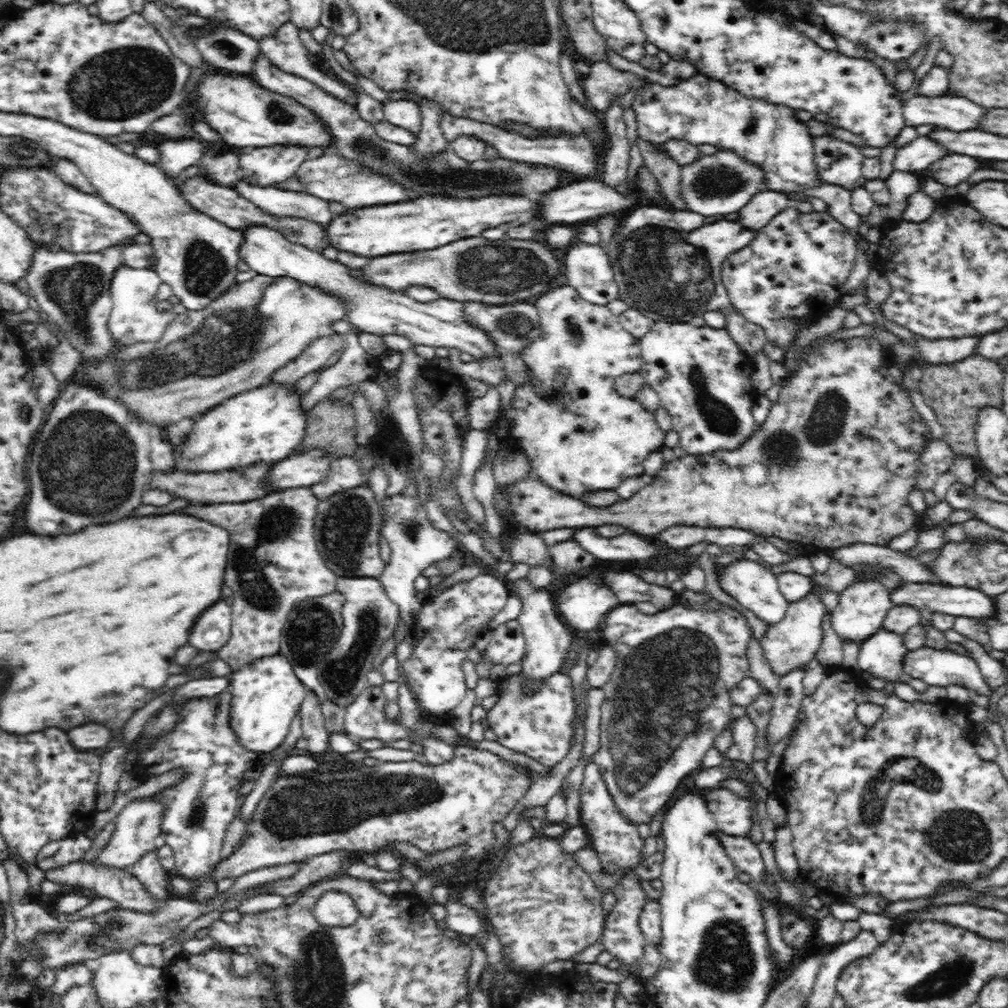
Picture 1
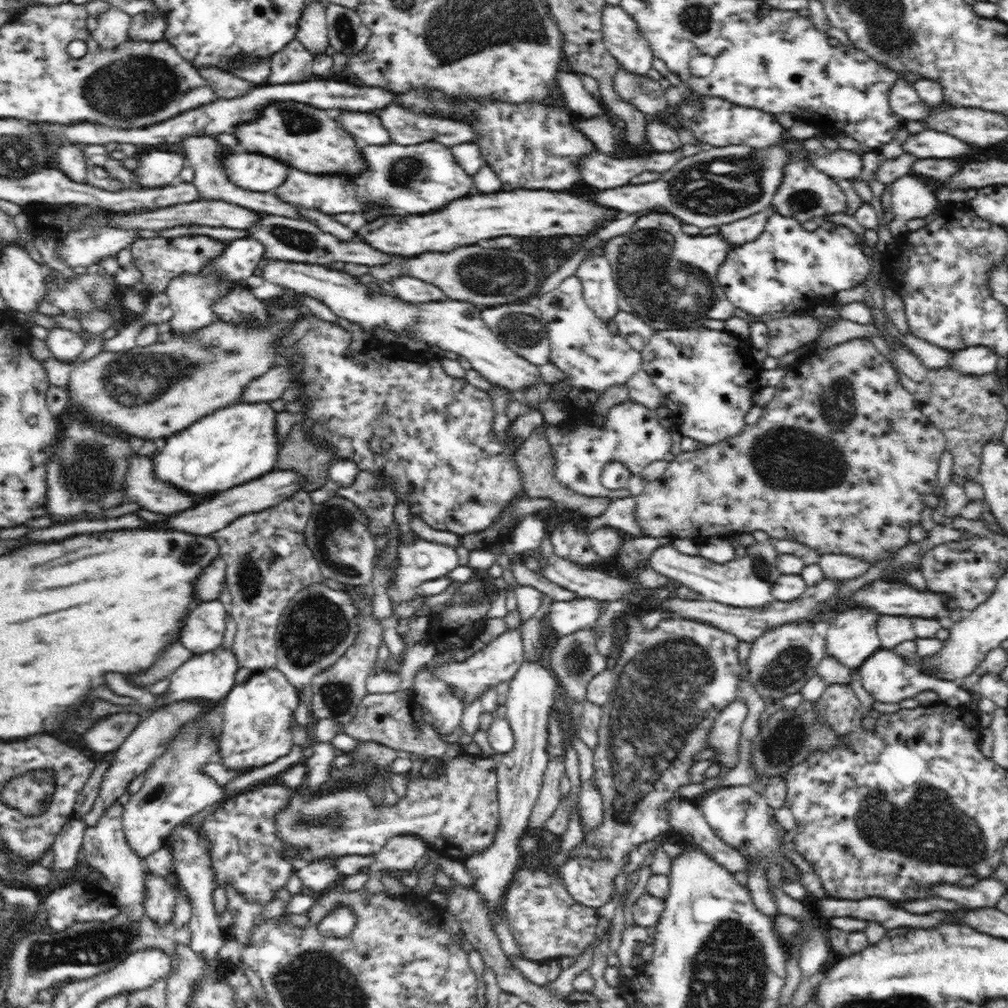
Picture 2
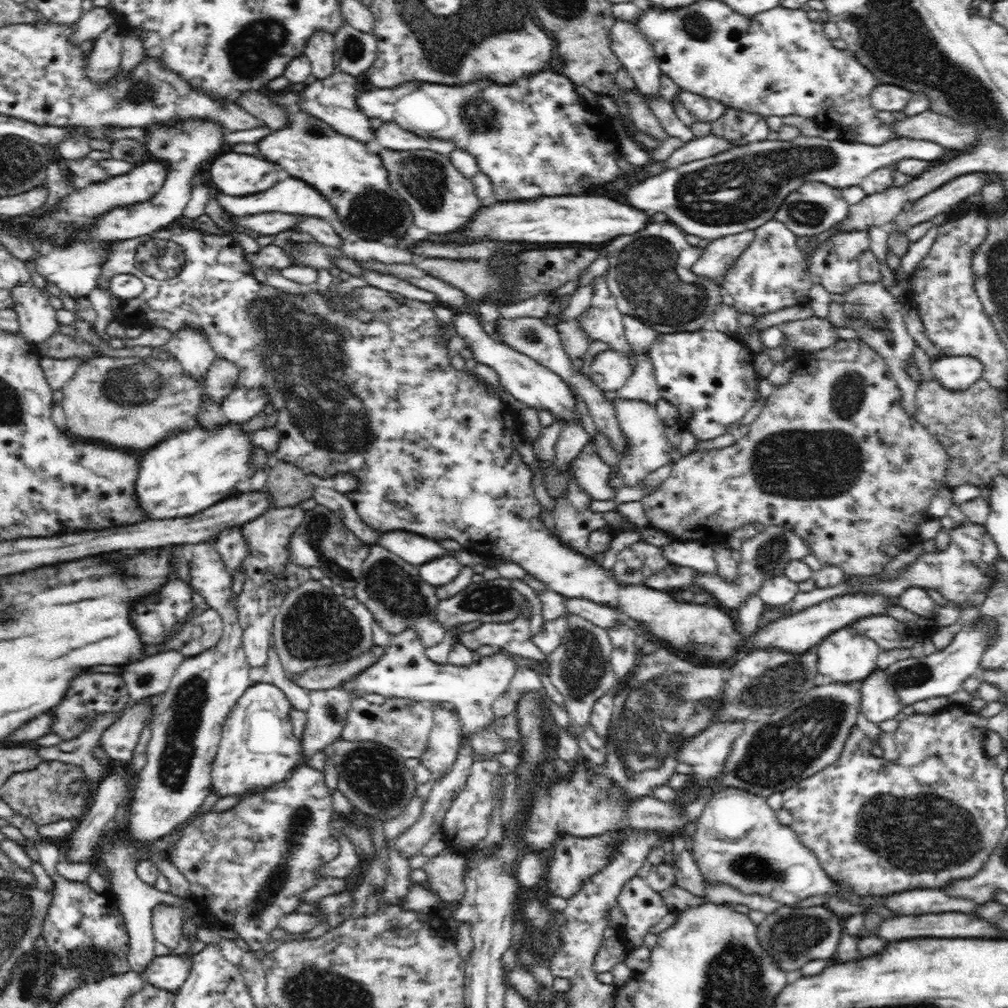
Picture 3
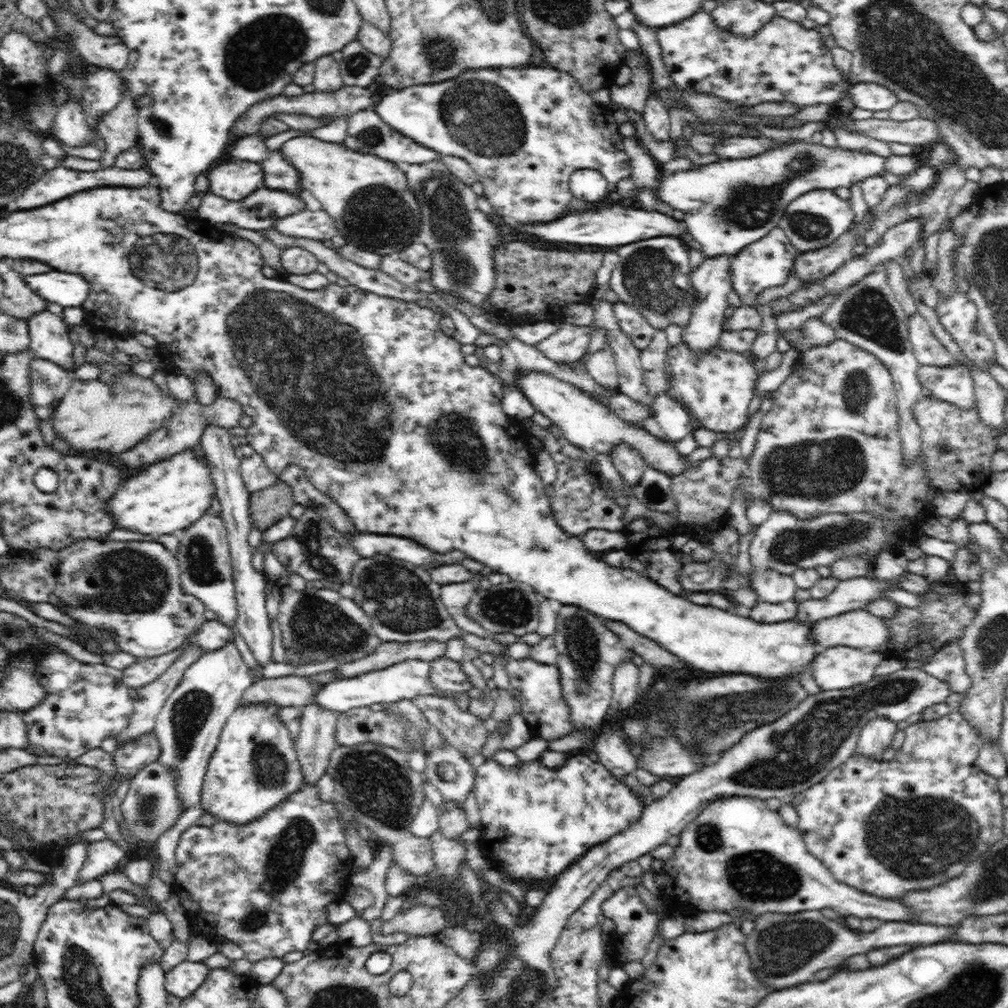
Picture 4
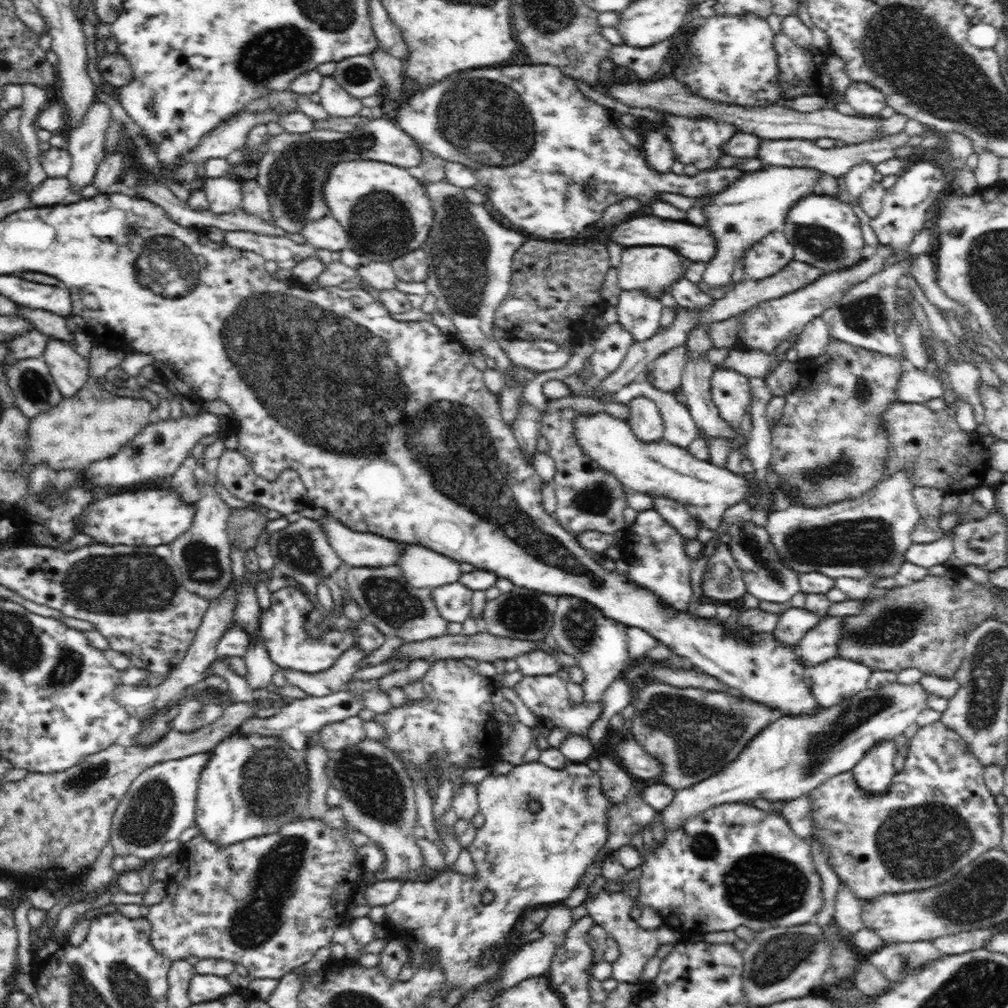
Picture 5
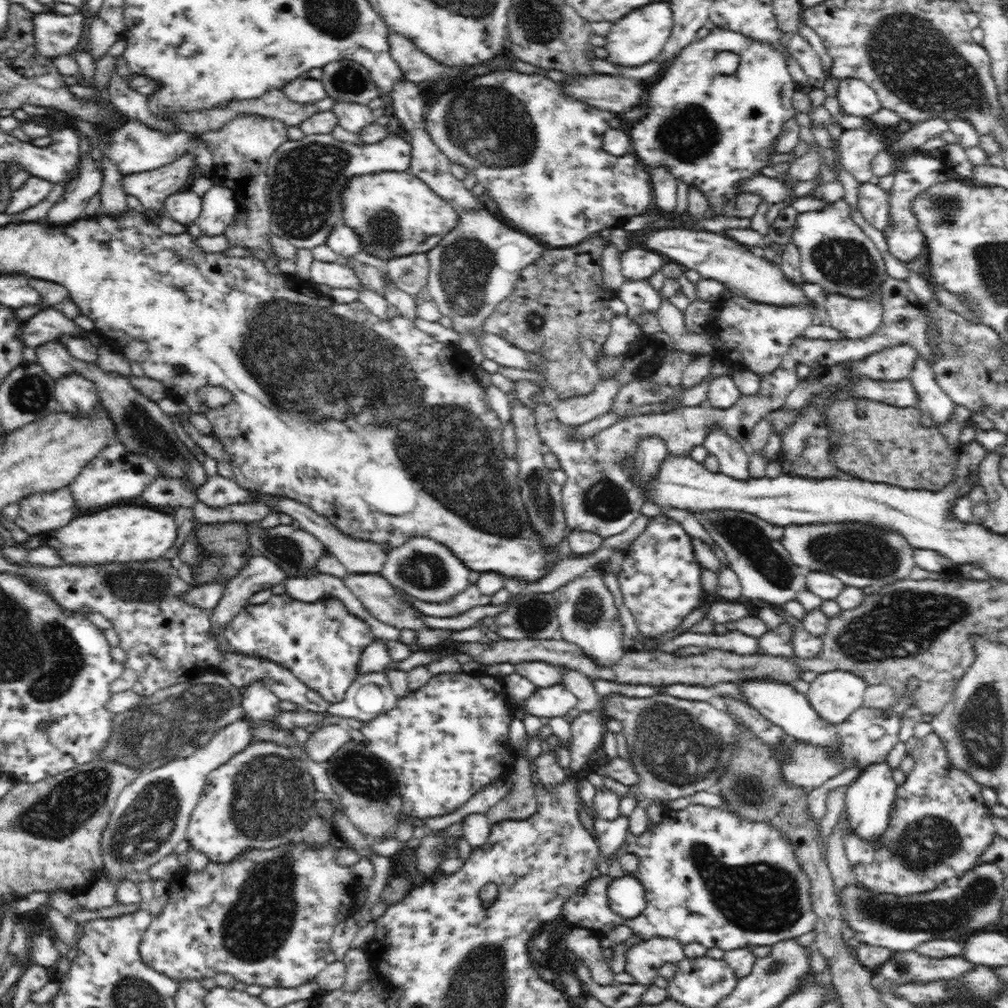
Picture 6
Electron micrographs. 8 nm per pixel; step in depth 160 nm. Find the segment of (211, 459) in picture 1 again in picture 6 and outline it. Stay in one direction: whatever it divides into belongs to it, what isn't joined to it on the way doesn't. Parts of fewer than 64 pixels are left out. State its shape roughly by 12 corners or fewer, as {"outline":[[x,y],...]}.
{"outline":[[133,501],[80,512],[43,545],[66,565],[160,559],[172,512]]}

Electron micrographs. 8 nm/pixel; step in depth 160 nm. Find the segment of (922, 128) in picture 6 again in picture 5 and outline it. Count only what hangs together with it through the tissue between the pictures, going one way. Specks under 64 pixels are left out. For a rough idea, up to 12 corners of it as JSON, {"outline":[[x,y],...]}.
{"outline":[[910,136],[824,149],[814,141],[765,140],[766,165],[815,168],[839,177],[852,165],[896,157]]}

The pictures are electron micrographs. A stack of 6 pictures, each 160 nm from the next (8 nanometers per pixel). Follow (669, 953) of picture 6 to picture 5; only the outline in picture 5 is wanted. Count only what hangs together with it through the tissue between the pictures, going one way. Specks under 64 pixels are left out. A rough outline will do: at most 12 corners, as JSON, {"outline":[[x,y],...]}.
{"outline":[[600,889],[588,915],[618,943],[611,977],[639,984],[662,944],[682,942],[668,925],[646,930],[630,917],[627,890]]}

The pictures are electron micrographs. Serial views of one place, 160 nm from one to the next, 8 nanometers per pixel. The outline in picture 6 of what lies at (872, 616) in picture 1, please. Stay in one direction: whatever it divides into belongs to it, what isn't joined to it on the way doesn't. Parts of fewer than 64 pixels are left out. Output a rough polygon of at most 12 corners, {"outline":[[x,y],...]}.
{"outline":[[850,672],[818,675],[806,695],[838,725],[863,706],[866,688]]}

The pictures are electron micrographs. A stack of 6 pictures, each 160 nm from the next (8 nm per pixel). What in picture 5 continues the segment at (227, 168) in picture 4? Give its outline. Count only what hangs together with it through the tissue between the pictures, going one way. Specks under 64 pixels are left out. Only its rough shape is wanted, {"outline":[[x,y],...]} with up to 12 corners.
{"outline":[[205,178],[212,214],[242,207],[242,178]]}

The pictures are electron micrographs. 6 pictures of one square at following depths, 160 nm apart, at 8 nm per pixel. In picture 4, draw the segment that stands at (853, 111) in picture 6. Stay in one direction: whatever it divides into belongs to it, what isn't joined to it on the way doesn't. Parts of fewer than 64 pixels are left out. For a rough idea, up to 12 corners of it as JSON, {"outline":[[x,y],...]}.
{"outline":[[854,84],[850,96],[856,108],[889,110],[899,102],[888,88]]}

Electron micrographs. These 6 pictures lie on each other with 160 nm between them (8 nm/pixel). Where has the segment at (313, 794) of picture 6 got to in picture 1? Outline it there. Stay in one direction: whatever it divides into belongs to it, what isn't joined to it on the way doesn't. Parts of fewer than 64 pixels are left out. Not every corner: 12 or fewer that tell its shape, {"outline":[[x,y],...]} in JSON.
{"outline":[[283,654],[229,681],[229,725],[250,752],[288,736],[306,688]]}

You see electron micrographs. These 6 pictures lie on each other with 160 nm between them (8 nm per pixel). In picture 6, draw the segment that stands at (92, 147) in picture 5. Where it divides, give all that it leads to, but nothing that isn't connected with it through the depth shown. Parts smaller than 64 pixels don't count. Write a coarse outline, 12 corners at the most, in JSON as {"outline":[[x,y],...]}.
{"outline":[[88,156],[79,175],[47,212],[45,222],[66,226],[85,217],[99,194],[102,171]]}

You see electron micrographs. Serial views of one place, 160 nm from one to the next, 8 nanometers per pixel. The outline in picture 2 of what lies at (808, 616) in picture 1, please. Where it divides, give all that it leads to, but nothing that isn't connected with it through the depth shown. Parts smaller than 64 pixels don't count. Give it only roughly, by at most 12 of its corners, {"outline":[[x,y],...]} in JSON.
{"outline":[[810,620],[766,630],[748,681],[766,702],[801,693],[825,657]]}

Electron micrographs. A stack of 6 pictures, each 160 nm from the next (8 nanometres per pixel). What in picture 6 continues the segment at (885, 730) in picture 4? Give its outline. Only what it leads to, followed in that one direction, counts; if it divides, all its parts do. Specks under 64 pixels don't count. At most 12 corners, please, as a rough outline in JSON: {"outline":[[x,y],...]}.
{"outline":[[886,761],[864,767],[846,792],[851,832],[878,842],[896,798]]}

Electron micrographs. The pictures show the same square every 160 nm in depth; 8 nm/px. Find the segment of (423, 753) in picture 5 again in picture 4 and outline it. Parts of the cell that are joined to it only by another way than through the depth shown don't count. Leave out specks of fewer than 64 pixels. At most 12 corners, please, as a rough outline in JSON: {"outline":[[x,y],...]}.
{"outline":[[458,661],[430,662],[438,697],[468,712],[472,682]]}

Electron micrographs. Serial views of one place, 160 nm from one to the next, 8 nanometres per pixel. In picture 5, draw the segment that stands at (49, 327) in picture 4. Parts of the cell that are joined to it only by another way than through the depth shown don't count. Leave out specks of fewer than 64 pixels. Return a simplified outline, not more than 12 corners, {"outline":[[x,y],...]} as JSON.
{"outline":[[50,337],[42,357],[63,398],[90,378],[89,362]]}

